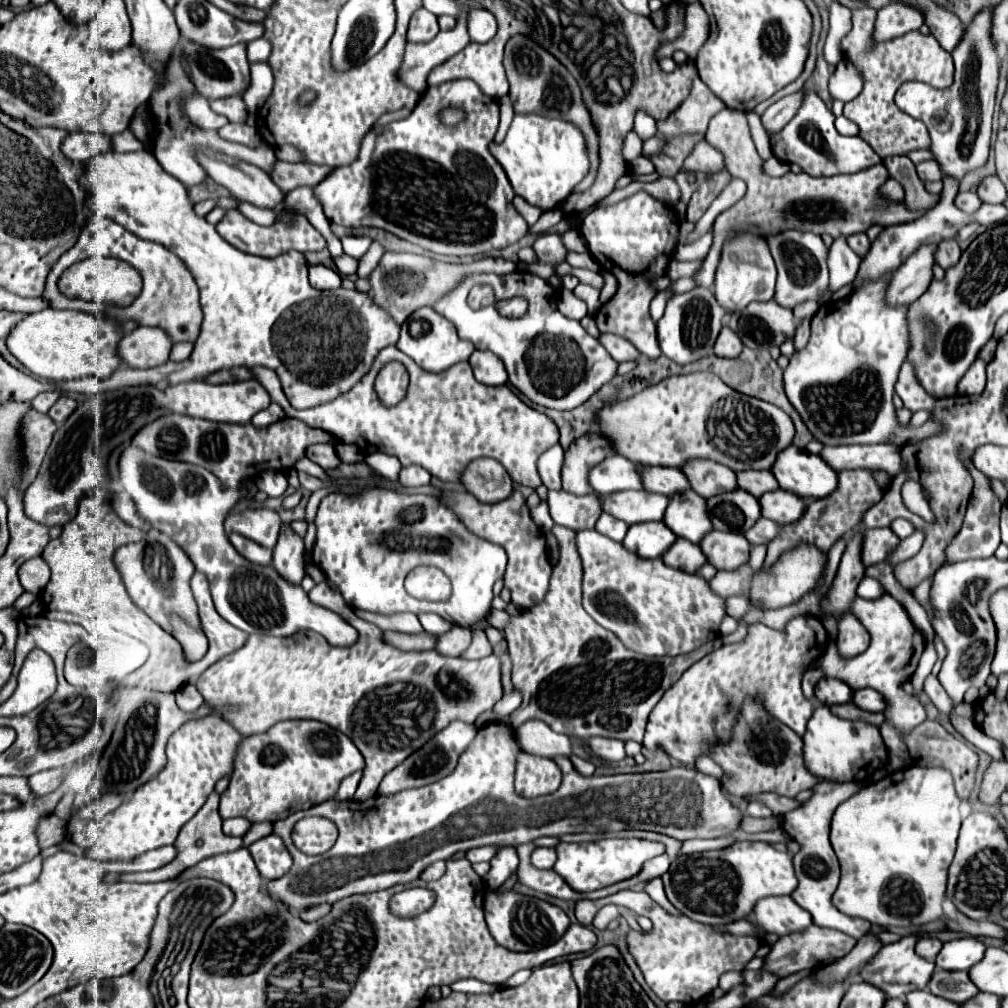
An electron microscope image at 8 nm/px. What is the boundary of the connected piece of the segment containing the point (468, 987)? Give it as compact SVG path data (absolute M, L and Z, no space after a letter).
M466 978L466 980L458 980L450 986L452 992L466 992L466 994L486 994L486 992L496 992L498 986L494 984L486 984L486 982L478 982L474 978Z

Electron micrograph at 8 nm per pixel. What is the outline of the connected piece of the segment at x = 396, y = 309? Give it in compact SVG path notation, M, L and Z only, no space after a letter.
M386 252L376 266L376 270L370 274L370 286L374 294L374 302L384 308L398 324L402 324L414 310L422 306L432 306L434 300L440 300L458 284L458 280L464 280L466 276L472 276L472 272L492 272L492 274L510 274L516 270L514 262L508 262L504 258L482 258L468 264L452 264L452 262L438 262L426 256L408 254L408 252Z

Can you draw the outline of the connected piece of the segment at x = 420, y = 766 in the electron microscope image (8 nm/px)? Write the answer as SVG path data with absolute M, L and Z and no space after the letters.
M454 720L454 724L448 724L442 732L438 732L438 736L434 736L434 740L428 740L418 752L410 754L408 760L404 760L398 768L394 768L390 774L386 774L380 788L378 788L378 794L394 794L394 792L400 792L400 790L420 788L420 786L426 786L430 782L442 780L444 776L448 776L456 768L460 754L474 740L476 732L478 732L478 728L474 724Z

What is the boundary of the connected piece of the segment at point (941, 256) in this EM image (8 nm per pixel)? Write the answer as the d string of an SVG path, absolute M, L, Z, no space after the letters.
M954 238L938 244L938 264L942 268L954 266L958 262L958 258L960 258L960 248L958 248L958 242Z

